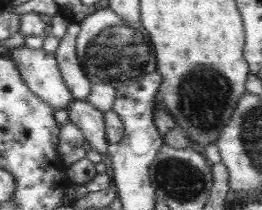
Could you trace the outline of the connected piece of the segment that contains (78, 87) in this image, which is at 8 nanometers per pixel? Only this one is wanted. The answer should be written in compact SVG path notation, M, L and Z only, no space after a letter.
M72 23L68 35L61 40L55 52L65 82L70 86L78 100L88 101L93 94L93 82L86 75L77 50L77 41L81 36L81 23Z

